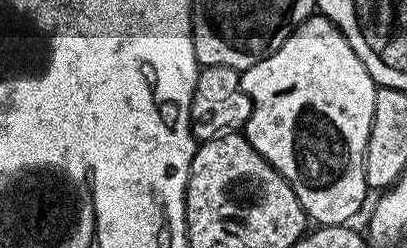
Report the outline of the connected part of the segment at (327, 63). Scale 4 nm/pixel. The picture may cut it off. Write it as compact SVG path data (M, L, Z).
M312 17L303 23L297 30L290 35L281 45L281 49L277 49L272 55L260 58L246 72L242 72L243 91L251 99L251 115L247 119L245 134L247 140L253 145L253 149L257 149L257 153L261 153L261 157L265 157L265 161L269 161L269 165L273 165L273 169L277 169L277 173L281 173L281 177L285 177L285 181L289 181L297 193L297 201L301 201L303 211L307 214L308 220L314 221L319 225L328 223L342 223L344 225L352 222L351 218L358 213L363 207L363 202L369 196L369 188L365 181L365 149L369 141L369 129L373 121L373 97L375 96L376 84L369 77L369 73L365 69L365 65L357 57L357 53L353 53L353 49L341 32L336 31L334 26L324 25L318 18Z

